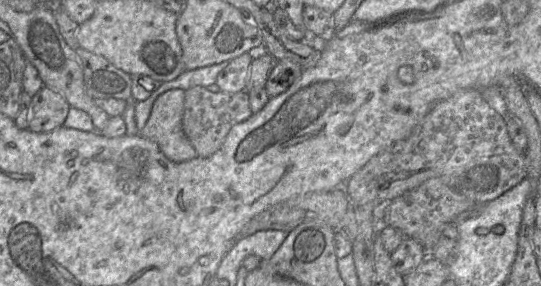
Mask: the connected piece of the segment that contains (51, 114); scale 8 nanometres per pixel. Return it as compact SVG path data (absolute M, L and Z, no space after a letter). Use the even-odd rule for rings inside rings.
M43 86L31 101L28 129L33 132L49 132L63 125L70 105L62 94Z

